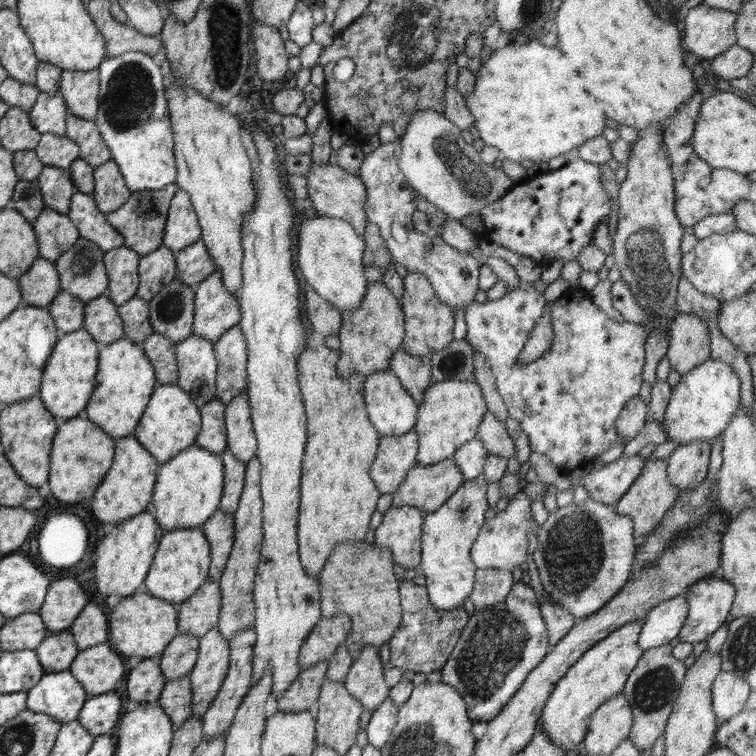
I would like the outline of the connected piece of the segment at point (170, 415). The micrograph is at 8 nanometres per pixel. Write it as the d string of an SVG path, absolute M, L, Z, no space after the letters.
M159 385L155 388L140 423L134 429L134 438L143 444L160 465L195 445L202 416L191 396L177 385Z

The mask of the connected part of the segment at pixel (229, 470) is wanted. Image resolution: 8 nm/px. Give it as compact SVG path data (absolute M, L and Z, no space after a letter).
M228 448L220 457L224 467L224 484L219 508L228 515L234 515L244 488L246 465L232 455Z

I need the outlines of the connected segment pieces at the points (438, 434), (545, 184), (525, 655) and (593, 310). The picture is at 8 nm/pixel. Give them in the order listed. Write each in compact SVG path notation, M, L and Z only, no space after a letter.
M446 380L432 383L422 398L422 404L418 406L418 418L413 429L418 438L417 462L420 465L453 459L460 446L476 439L478 427L488 412L480 384L475 381Z
M572 156L558 170L539 172L525 182L514 184L502 198L489 202L479 210L483 236L516 254L530 257L541 268L550 266L555 260L564 264L576 261L580 251L592 243L595 226L609 220L612 201L600 183L601 176L599 165Z
M517 581L501 603L474 609L452 654L440 670L441 681L460 693L471 721L489 722L549 651L547 626L534 590L528 583Z
M519 281L519 285L516 288L508 290L500 299L485 301L484 303L474 302L467 306L465 310L467 337L464 340L476 347L486 357L486 362L490 365L491 372L494 376L496 390L506 404L509 417L520 423L522 430L524 430L524 433L526 433L526 436L530 439L530 448L532 451L545 454L546 457L551 460L552 464L558 467L558 470L564 472L564 470L590 465L602 453L622 443L618 434L616 434L615 423L620 412L622 412L622 408L628 404L628 400L634 400L636 396L640 396L640 390L642 390L643 384L642 372L643 364L645 363L645 340L647 339L647 332L643 326L634 324L633 322L624 321L620 323L608 318L608 316L592 302L590 292L578 286L569 286L551 306L550 316L552 316L551 323L553 326L554 338L550 348L545 351L540 358L536 359L536 361L520 365L520 363L516 363L516 359L522 348L524 348L524 343L528 340L528 335L532 331L534 324L536 324L536 321L544 314L544 304L545 298L543 292L540 293L536 290L533 283Z

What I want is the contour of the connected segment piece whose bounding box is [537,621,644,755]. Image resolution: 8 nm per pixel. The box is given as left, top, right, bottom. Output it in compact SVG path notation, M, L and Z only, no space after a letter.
M636 621L613 630L593 648L576 661L568 672L556 683L542 709L537 730L543 730L560 750L575 754L578 744L584 740L590 715L609 698L623 692L630 671L642 658L644 651L639 647L641 624Z

